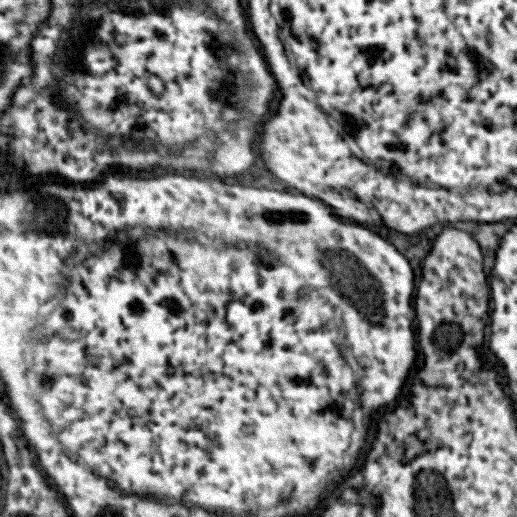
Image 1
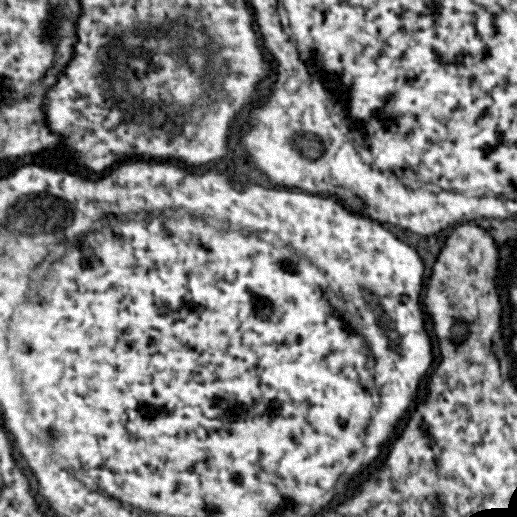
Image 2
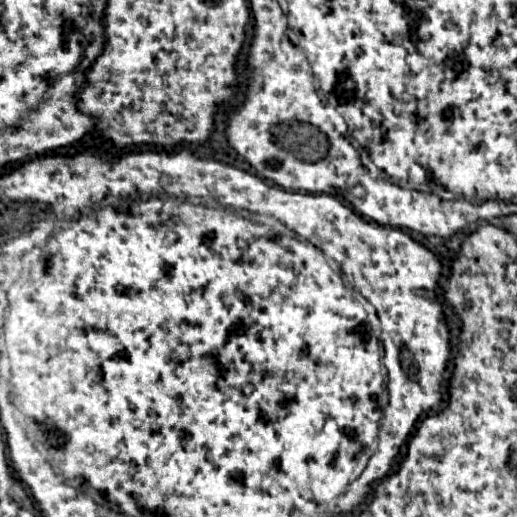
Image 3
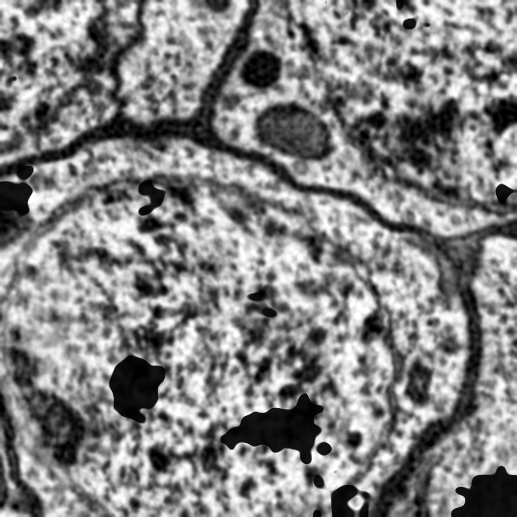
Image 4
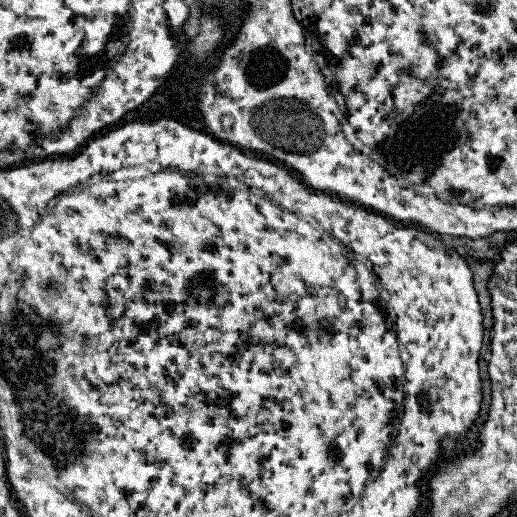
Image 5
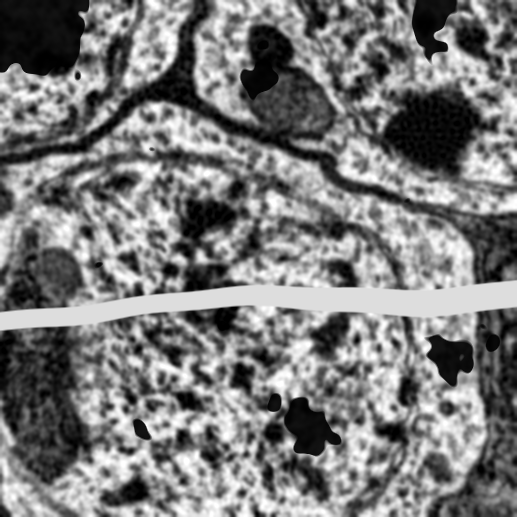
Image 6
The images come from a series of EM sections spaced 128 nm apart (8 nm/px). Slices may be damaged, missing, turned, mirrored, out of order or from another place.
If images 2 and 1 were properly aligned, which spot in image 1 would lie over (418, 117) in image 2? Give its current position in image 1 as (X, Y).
(417, 120)

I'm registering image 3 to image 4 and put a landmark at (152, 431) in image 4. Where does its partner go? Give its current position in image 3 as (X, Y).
(152, 429)

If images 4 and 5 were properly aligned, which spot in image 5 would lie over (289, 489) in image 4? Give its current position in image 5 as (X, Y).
(300, 483)

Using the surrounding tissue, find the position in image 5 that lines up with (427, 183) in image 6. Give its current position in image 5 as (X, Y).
(423, 199)

